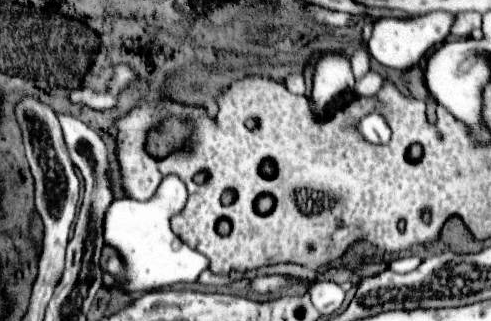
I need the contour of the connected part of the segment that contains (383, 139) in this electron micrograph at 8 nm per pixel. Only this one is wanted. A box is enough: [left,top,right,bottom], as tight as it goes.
[359,113,391,145]

